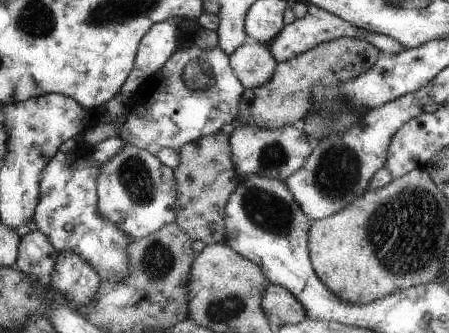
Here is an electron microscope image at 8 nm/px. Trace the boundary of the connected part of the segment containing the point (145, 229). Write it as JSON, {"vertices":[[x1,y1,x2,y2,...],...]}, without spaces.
{"vertices":[[127,143,111,160,100,166,98,212,117,224,130,240,148,236,165,224,176,222,176,185,171,168,164,166,151,152]]}

